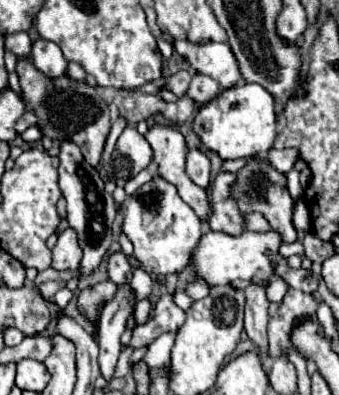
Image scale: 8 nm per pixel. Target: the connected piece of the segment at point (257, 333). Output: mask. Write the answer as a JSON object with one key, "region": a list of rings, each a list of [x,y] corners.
{"region":[[[251,283],[251,287],[243,289],[245,293],[245,331],[249,339],[261,349],[259,357],[267,359],[267,321],[269,321],[269,299],[267,299],[267,283]]]}

